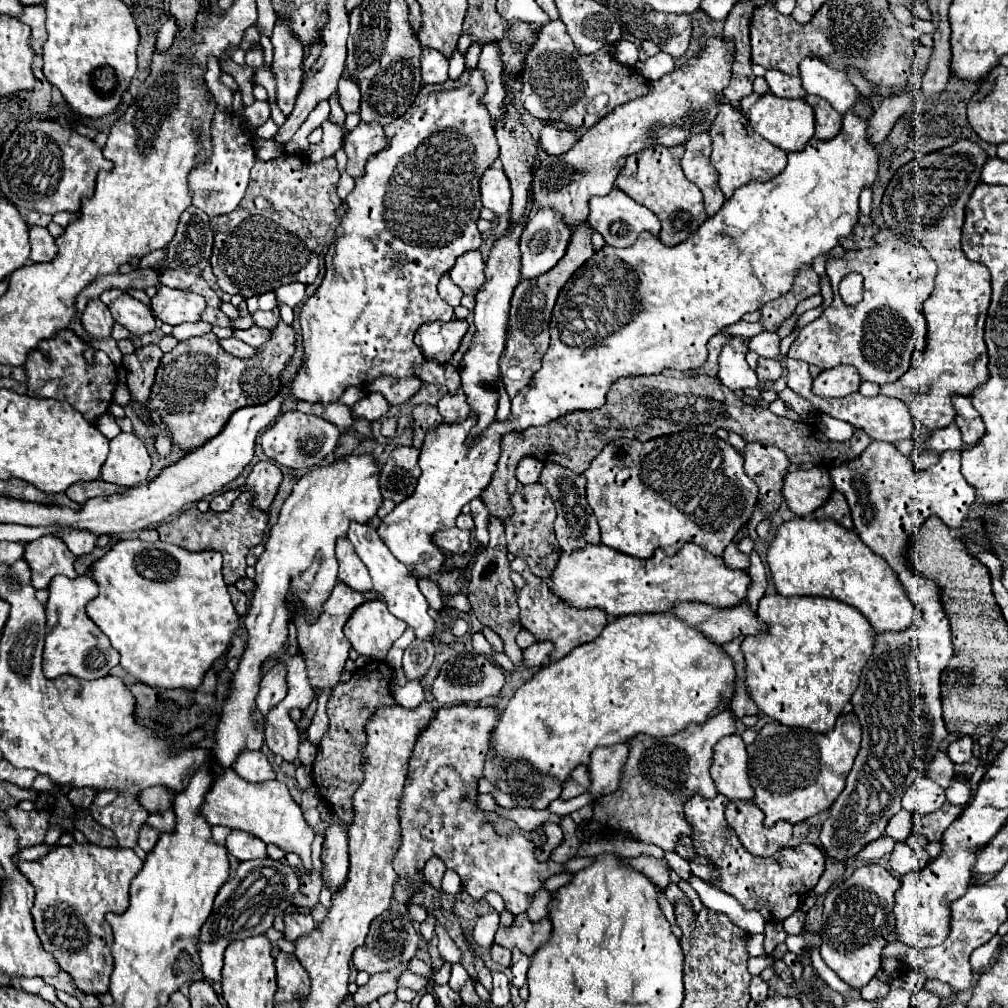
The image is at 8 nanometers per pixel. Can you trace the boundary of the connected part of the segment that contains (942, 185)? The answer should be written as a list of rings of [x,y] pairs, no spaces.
[[[956,140],[952,146],[914,160],[914,168],[898,168],[882,198],[886,226],[910,244],[924,246],[938,264],[936,286],[926,300],[928,346],[924,358],[906,376],[880,386],[880,394],[908,402],[914,422],[926,430],[948,426],[954,420],[950,396],[970,396],[988,376],[984,322],[990,304],[990,272],[980,262],[968,260],[960,246],[964,208],[980,182],[986,160],[986,152],[976,142]]]

